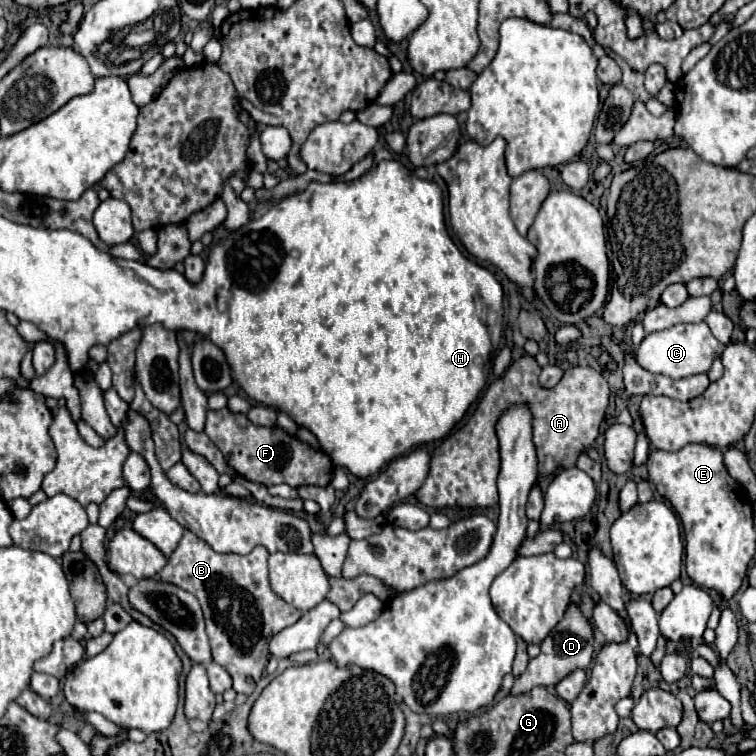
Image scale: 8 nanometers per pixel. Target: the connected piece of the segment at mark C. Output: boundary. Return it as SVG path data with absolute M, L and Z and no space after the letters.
M705 322L699 324L677 324L661 332L653 332L643 338L635 352L635 360L641 368L653 372L653 374L663 374L669 378L685 378L701 372L709 372L713 358L717 358L723 352L725 344L721 344L709 330Z

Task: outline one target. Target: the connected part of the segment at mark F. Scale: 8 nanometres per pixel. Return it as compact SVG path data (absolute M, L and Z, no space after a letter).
M227 408L209 412L205 434L221 450L227 464L251 482L263 486L285 482L299 488L307 484L327 486L333 478L333 462L325 452L311 448L307 442L301 442L297 436L291 436L277 426L255 426L245 414L231 414Z

